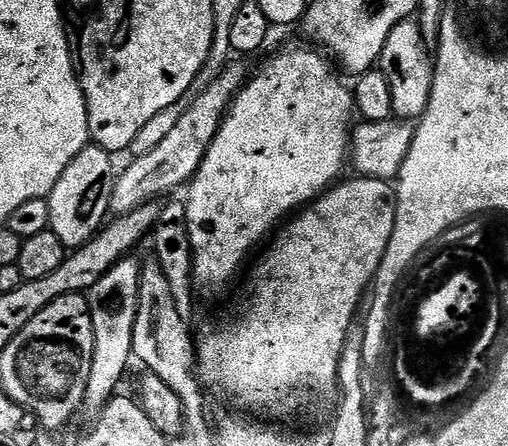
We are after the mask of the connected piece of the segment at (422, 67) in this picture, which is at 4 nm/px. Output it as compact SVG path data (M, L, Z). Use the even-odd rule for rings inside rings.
M415 18L403 19L390 37L386 37L386 45L380 54L378 69L390 81L390 101L392 114L397 119L419 121L428 112L428 102L434 81L434 55L430 50L430 43L424 40L424 31L416 24Z

